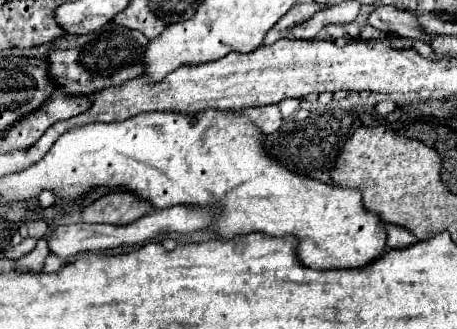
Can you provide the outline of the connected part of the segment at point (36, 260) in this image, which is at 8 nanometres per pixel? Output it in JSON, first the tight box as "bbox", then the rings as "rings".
{"bbox":[17,237,49,271],"rings":[[[45,237],[37,239],[37,247],[31,253],[27,253],[23,259],[19,259],[17,271],[41,271],[41,265],[43,265],[47,253],[49,253],[47,251],[47,239]]]}

